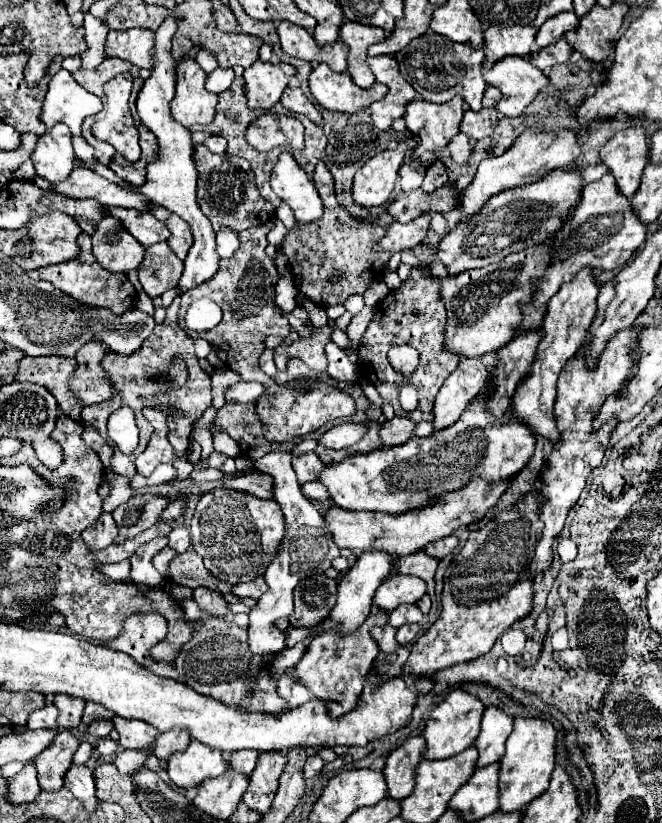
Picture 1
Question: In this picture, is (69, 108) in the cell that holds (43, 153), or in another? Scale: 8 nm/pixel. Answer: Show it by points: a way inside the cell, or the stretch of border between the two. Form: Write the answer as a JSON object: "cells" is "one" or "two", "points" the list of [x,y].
{"cells":"two","points":[[47,129],[52,128],[57,123],[66,124],[72,134],[72,145],[77,159]]}

